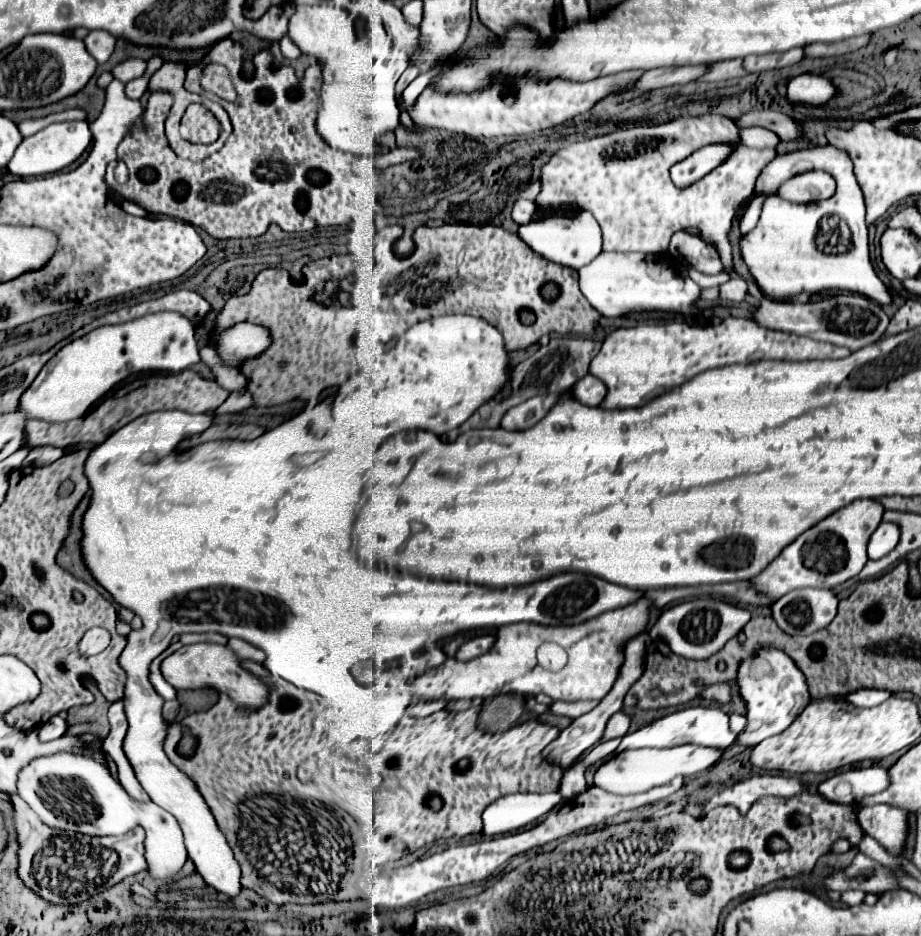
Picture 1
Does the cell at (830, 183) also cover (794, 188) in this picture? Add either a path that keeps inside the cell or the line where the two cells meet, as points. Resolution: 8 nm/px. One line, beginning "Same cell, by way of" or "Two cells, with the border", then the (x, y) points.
Same cell, by way of (811, 178)

